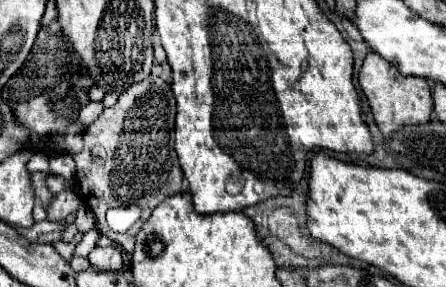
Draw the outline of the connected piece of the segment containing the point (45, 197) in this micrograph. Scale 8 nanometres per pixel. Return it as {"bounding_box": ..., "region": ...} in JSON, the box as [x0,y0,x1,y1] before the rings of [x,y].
{"bounding_box":[30,172,54,208],"region":[[[36,172],[30,176],[30,182],[32,182],[32,190],[34,190],[34,196],[42,202],[44,208],[48,208],[52,204],[52,198],[54,194],[46,188],[46,172]]]}

